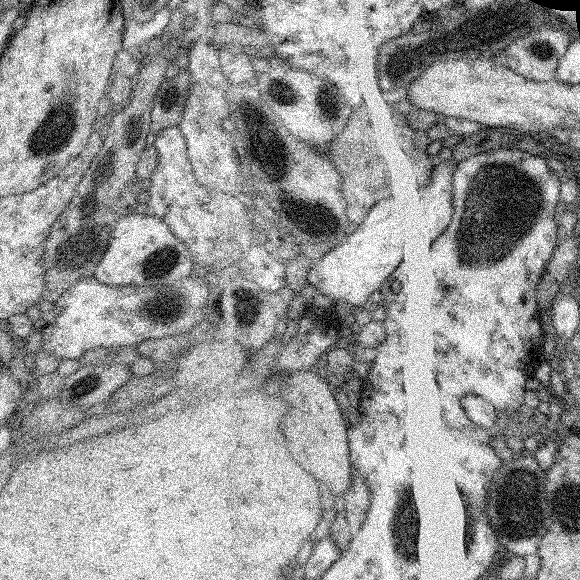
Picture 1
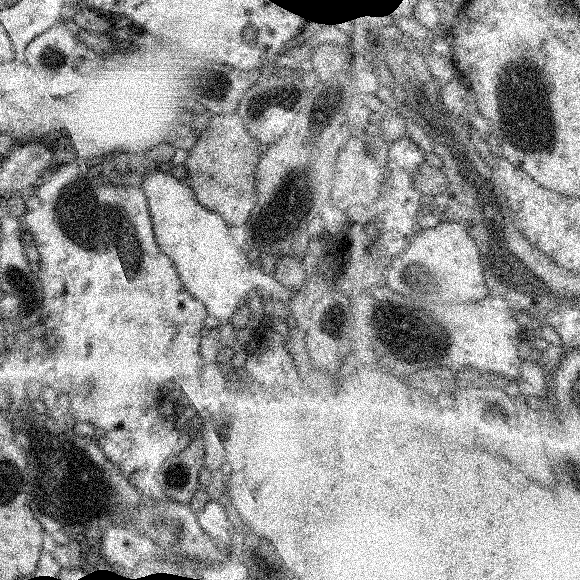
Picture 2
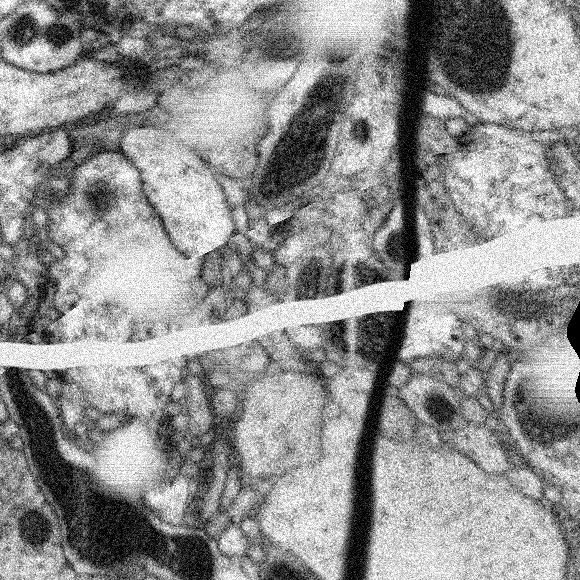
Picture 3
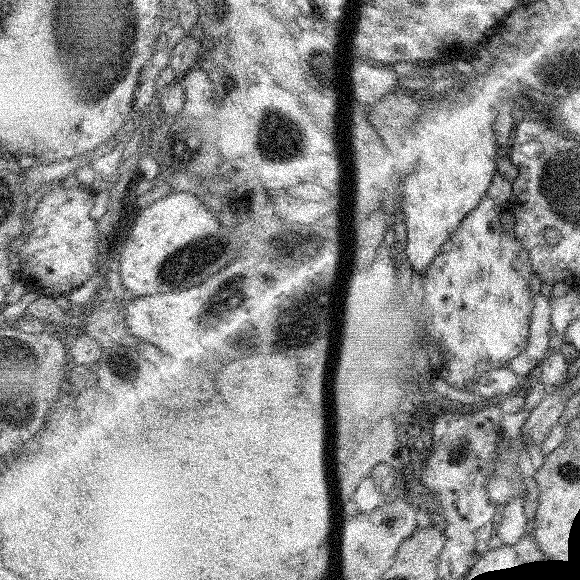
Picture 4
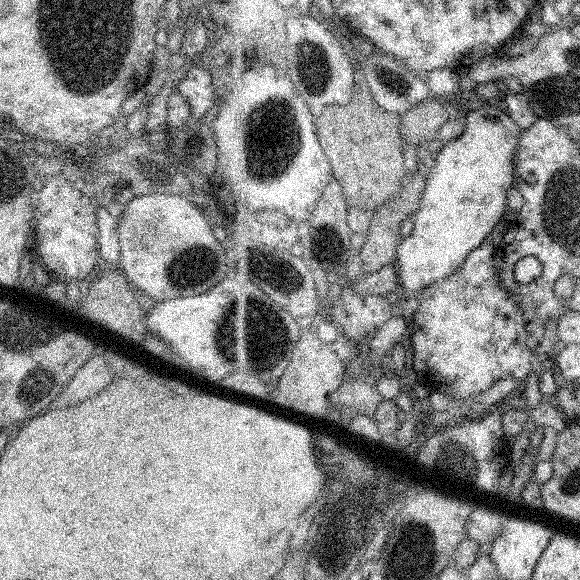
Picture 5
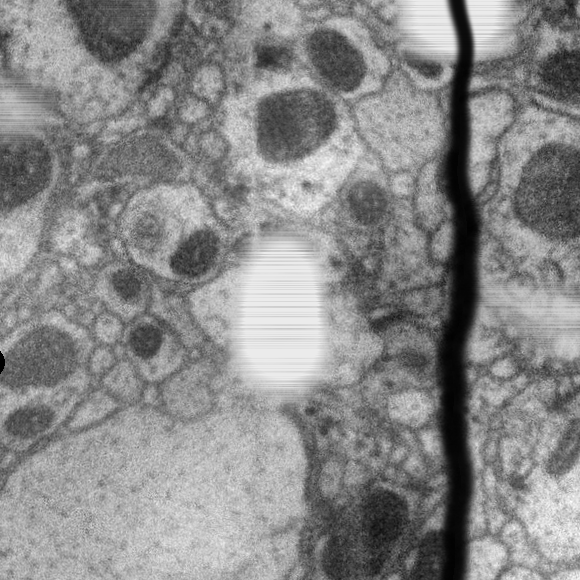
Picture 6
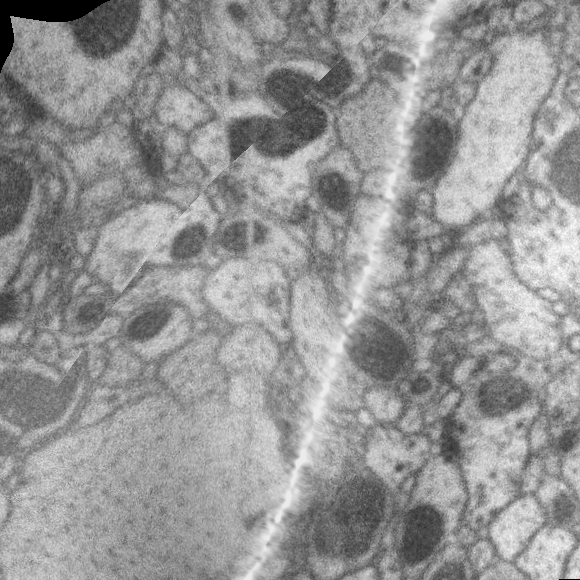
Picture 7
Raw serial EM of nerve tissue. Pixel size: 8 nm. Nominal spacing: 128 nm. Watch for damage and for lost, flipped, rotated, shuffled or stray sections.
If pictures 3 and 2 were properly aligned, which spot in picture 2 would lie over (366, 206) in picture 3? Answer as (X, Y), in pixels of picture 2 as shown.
(375, 233)

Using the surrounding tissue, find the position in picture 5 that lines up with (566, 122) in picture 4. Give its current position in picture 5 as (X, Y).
(563, 148)

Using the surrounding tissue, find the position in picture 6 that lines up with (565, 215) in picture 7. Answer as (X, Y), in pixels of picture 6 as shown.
(536, 236)

